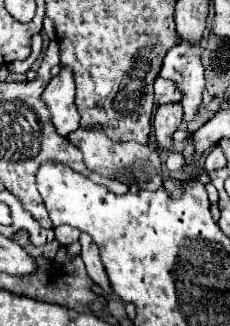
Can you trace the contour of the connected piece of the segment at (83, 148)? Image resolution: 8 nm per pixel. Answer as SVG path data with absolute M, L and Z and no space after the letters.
M77 129L69 133L67 141L83 153L87 167L99 173L101 177L109 177L125 185L137 185L139 189L147 189L147 191L155 191L157 187L163 185L161 169L157 169L157 151L149 149L147 145L115 143L101 131L85 131L85 129Z

